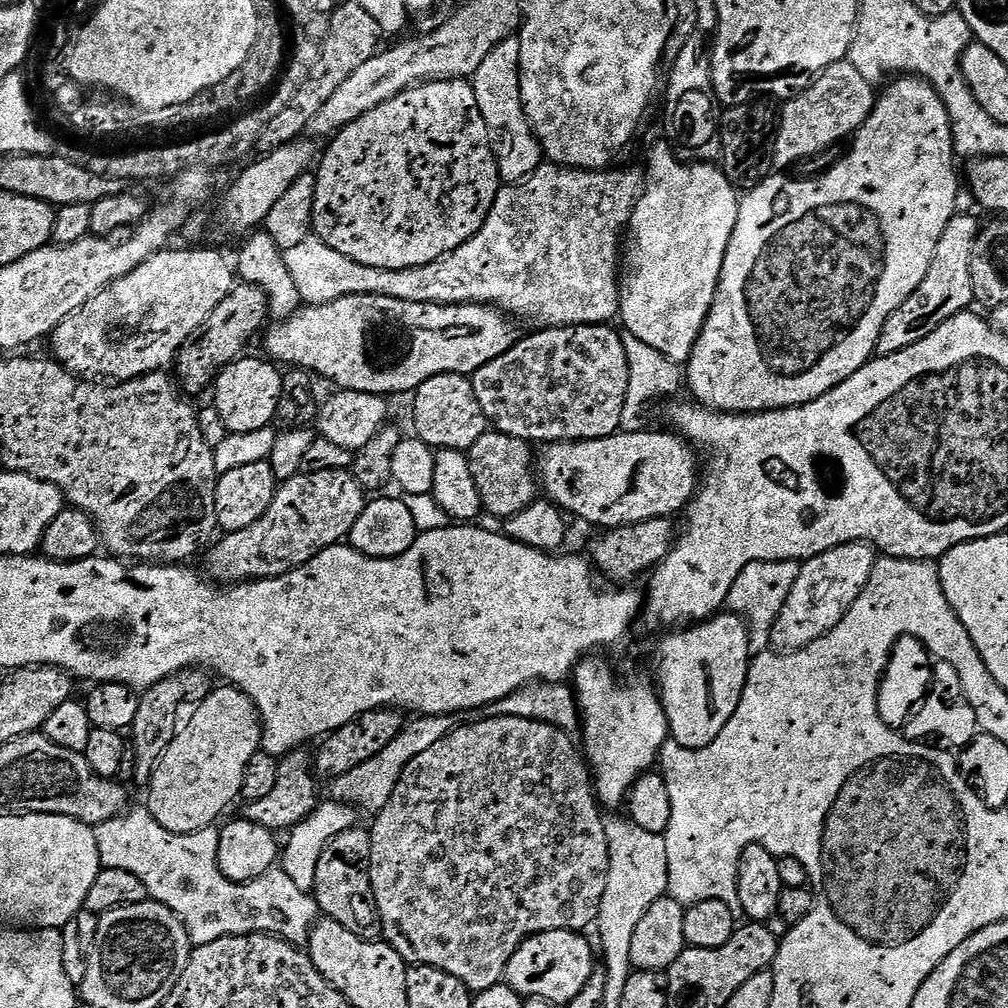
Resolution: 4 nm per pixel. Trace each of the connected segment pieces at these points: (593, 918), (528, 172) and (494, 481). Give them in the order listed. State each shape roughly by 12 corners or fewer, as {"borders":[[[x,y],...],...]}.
{"borders":[[[485,715],[402,770],[382,936],[474,994],[595,925],[577,741]],[[520,40],[471,77],[501,181],[539,170],[542,149],[520,93]],[[489,430],[467,450],[484,512],[538,499],[533,445]]]}

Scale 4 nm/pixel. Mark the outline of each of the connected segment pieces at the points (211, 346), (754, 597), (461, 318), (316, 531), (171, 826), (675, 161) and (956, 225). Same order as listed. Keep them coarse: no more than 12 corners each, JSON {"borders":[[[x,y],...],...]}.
{"borders":[[[237,283],[174,369],[192,398],[209,391],[269,320],[268,299]],[[797,560],[750,563],[726,606],[747,625],[751,655],[769,649],[798,580]],[[347,296],[266,332],[267,355],[392,398],[516,345],[489,304]],[[348,470],[277,487],[254,526],[207,549],[224,586],[284,576],[347,541],[365,505]],[[235,686],[195,705],[155,761],[162,827],[211,828],[261,751],[260,711]],[[667,143],[628,220],[618,320],[684,366],[740,200]],[[957,214],[922,286],[886,318],[876,356],[922,342],[973,307],[982,227]]]}

